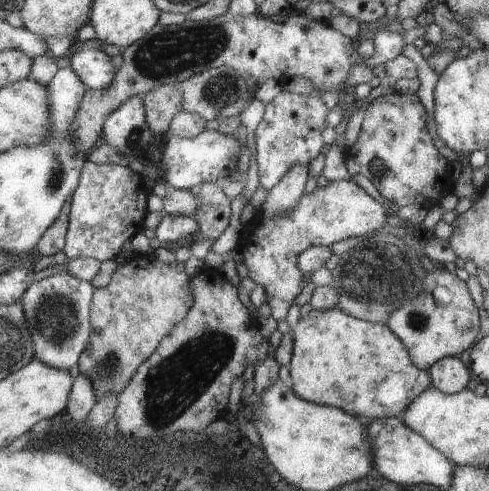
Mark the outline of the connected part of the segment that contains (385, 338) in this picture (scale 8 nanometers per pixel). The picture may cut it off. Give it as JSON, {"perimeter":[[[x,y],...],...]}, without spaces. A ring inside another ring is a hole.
{"perimeter":[[[334,307],[312,310],[293,330],[294,350],[289,363],[289,385],[296,397],[318,405],[340,408],[370,421],[399,417],[430,387],[447,394],[465,390],[472,370],[460,358],[446,357],[428,371],[417,368],[404,342],[385,323],[356,319]]]}

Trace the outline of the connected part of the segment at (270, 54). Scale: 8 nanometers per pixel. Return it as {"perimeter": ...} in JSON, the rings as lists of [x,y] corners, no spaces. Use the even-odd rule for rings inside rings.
{"perimeter":[[[284,11],[276,16],[264,17],[256,13],[251,16],[232,15],[226,12],[217,18],[206,21],[188,21],[187,19],[178,25],[164,26],[157,23],[143,38],[130,44],[128,48],[122,50],[124,62],[120,69],[114,74],[112,82],[105,88],[88,89],[82,100],[78,114],[72,124],[72,134],[76,134],[78,148],[87,154],[97,145],[101,139],[102,126],[106,118],[120,105],[124,104],[132,96],[143,96],[150,92],[152,88],[172,84],[177,86],[180,82],[191,78],[194,74],[205,72],[215,67],[230,67],[240,74],[246,85],[248,92],[253,95],[265,81],[277,77],[288,79],[292,76],[307,78],[312,81],[315,88],[325,93],[329,90],[339,92],[338,100],[342,106],[343,118],[348,118],[355,108],[354,102],[357,96],[354,88],[349,84],[348,72],[350,68],[357,64],[360,57],[353,40],[339,34],[328,21],[316,21],[309,18],[304,12]]]}

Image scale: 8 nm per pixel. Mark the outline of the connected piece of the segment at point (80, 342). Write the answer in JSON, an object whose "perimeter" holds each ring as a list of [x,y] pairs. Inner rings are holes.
{"perimeter":[[[68,272],[36,279],[20,298],[26,326],[34,344],[34,359],[58,370],[69,371],[78,364],[92,332],[90,310],[94,290],[91,282],[80,281]]]}

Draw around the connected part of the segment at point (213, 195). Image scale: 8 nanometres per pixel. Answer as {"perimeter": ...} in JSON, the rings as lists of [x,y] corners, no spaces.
{"perimeter":[[[202,182],[191,190],[198,198],[193,220],[200,226],[201,239],[205,245],[216,241],[229,226],[231,200],[222,190],[221,182]]]}

